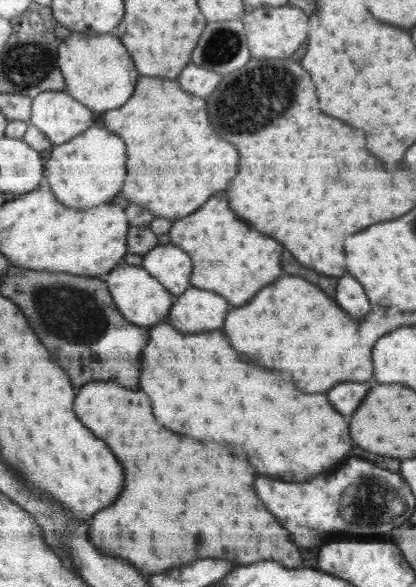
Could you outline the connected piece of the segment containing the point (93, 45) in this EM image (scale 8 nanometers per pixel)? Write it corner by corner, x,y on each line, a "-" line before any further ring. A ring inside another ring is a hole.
72,32
62,40
58,52
58,64
65,80
64,92
90,110
106,113
120,108
132,96
140,74
116,36
88,36
84,32

